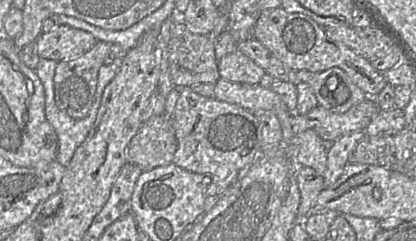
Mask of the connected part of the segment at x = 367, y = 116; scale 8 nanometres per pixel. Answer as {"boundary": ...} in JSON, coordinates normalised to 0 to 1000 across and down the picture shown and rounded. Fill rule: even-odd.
{"boundary":[[[877,407],[829,469],[808,469],[762,436],[736,473],[702,465],[700,527],[709,556],[752,539],[779,585],[805,585],[851,544],[877,544],[913,452],[899,407]]]}

